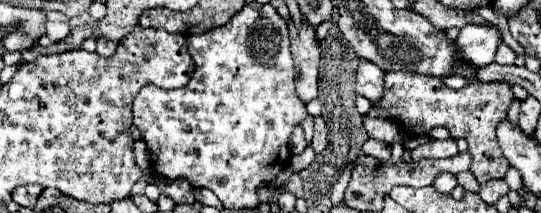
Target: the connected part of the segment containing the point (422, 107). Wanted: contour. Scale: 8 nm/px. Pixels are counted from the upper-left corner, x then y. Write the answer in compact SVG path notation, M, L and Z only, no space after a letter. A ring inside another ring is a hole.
M390 71L386 73L384 97L378 107L370 109L368 117L390 119L412 135L426 135L434 127L446 127L450 131L450 137L468 141L468 151L472 155L470 171L474 173L478 183L486 183L490 179L504 179L510 167L496 139L496 127L508 115L506 99L516 99L508 83L468 83L460 91L454 91L448 89L442 79L410 71ZM466 99L476 101L466 103Z

